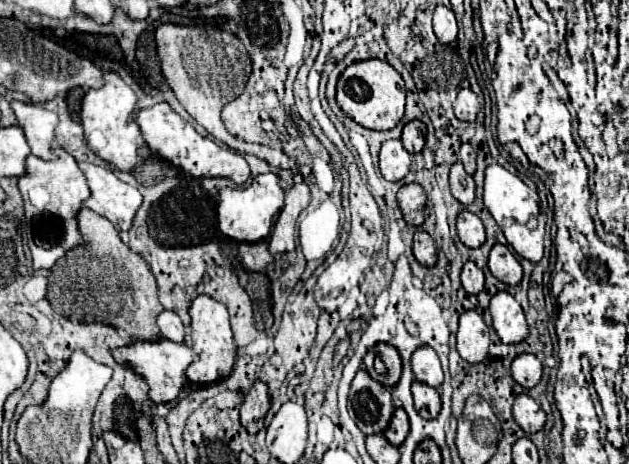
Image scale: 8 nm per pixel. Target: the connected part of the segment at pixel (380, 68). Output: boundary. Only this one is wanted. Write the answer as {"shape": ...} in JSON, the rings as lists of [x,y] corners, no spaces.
{"shape":[[[383,60],[353,62],[337,82],[337,104],[357,124],[371,130],[391,130],[405,114],[407,88],[401,74]]]}

